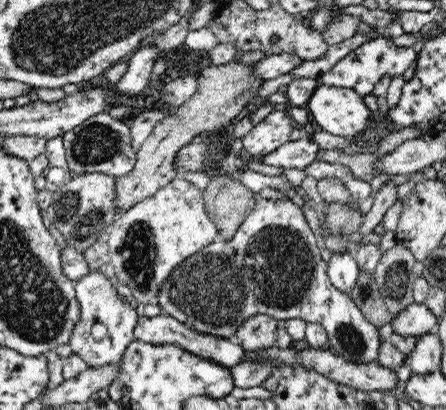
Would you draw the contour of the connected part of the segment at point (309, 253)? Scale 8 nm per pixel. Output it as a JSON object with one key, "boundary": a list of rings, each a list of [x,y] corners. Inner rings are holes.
{"boundary":[[[288,197],[280,201],[269,201],[268,199],[261,198],[255,204],[254,209],[244,218],[242,225],[238,227],[238,231],[236,231],[230,239],[224,240],[219,238],[210,243],[210,245],[203,247],[190,258],[184,260],[182,264],[179,264],[178,267],[171,272],[171,275],[166,277],[166,281],[164,281],[164,283],[160,285],[160,289],[158,289],[157,303],[160,306],[160,313],[174,317],[174,319],[185,323],[186,326],[192,328],[196,332],[208,333],[212,336],[221,338],[229,338],[231,335],[234,335],[235,332],[238,331],[238,328],[242,327],[242,323],[246,323],[249,317],[256,314],[269,315],[277,320],[303,319],[304,321],[316,322],[324,326],[329,339],[327,348],[336,355],[348,361],[352,361],[352,363],[368,363],[368,361],[375,361],[376,353],[378,353],[378,345],[380,345],[378,328],[366,320],[360,308],[358,308],[357,304],[354,303],[354,300],[347,292],[340,291],[338,288],[334,287],[332,282],[328,279],[327,264],[322,261],[320,249],[318,248],[318,241],[316,240],[316,235],[312,231],[312,226],[313,225],[307,221],[300,207],[294,205]]]}

